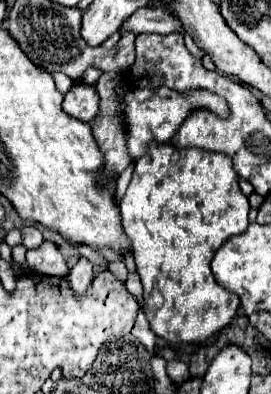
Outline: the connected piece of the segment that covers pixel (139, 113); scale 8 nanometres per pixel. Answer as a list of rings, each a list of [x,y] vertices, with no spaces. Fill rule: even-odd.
[[[166,86],[162,88],[130,88],[126,92],[126,124],[128,124],[128,154],[130,158],[138,158],[146,152],[150,142],[168,142],[176,130],[180,128],[180,124],[186,120],[186,116],[190,116],[194,110],[210,110],[220,118],[226,118],[228,112],[228,104],[224,98],[206,92],[206,90],[188,90],[188,92],[178,92],[178,90],[170,90]]]

